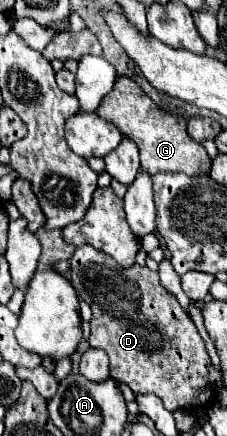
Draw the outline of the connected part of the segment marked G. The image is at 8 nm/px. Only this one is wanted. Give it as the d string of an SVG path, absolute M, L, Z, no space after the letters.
M119 76L111 94L107 94L99 104L97 114L113 122L123 132L123 136L131 138L137 144L141 156L141 168L147 174L151 176L157 172L183 172L187 176L209 174L211 158L207 156L205 148L199 142L189 138L185 118L167 114L165 110L157 108L135 80Z

